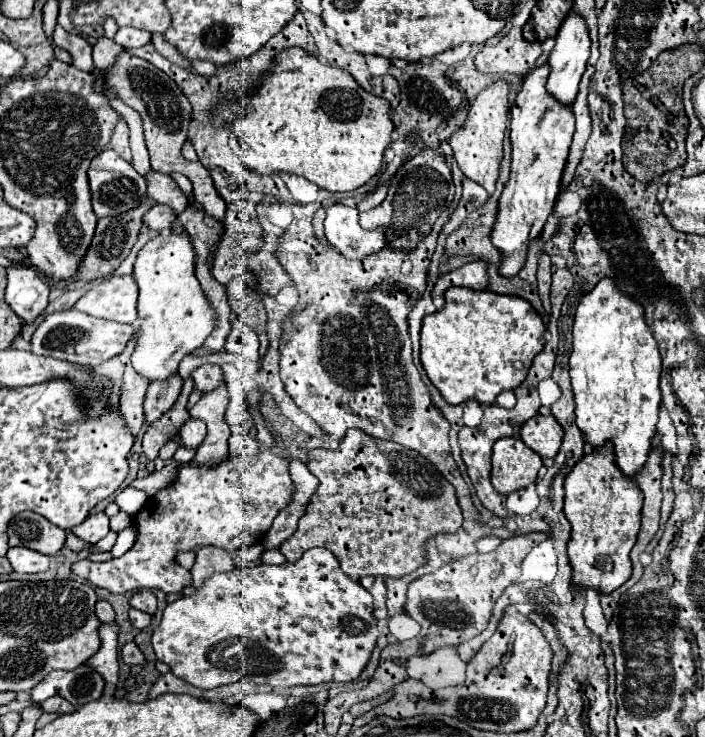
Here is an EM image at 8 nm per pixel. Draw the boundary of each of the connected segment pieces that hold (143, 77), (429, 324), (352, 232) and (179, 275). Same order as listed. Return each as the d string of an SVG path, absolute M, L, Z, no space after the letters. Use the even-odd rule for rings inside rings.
M123 50L117 56L117 62L113 64L113 70L105 72L107 86L131 108L135 108L143 118L143 130L145 130L145 142L151 156L151 168L157 172L181 172L185 174L193 184L193 196L195 200L219 222L225 218L225 202L217 194L213 180L209 172L203 168L201 162L189 162L181 154L181 146L187 138L187 128L191 122L191 104L181 92L181 88L173 82L171 76L157 70L151 62L133 56L131 52Z
M457 286L457 288L449 288L445 292L445 306L443 310L431 314L425 318L423 322L423 328L421 328L421 362L423 362L423 368L429 376L429 380L439 388L439 392L443 394L443 398L449 402L449 404L461 404L461 402L467 402L467 400L477 400L481 404L493 404L495 398L505 392L505 390L515 390L527 376L529 368L531 368L531 362L533 358L541 352L545 340L543 340L543 330L545 330L545 324L543 324L543 318L537 314L537 310L525 300L525 298L519 298L519 296L503 296L503 294L495 294L491 290L469 290L469 288L463 288L463 286ZM515 364L523 364L523 368L515 368Z
M343 204L327 208L325 236L345 258L363 260L385 246L383 228L363 230L359 226L359 210Z
M171 228L165 232L159 232L155 238L151 238L139 252L137 260L135 260L135 270L133 270L133 278L139 286L139 300L137 300L137 312L141 318L139 324L139 332L137 332L137 348L131 356L133 368L149 378L149 380L165 380L169 376L173 376L177 372L179 362L193 352L195 348L199 348L205 338L211 334L211 330L217 324L217 316L211 310L199 280L195 278L195 246L191 236L183 230L183 232L173 232Z

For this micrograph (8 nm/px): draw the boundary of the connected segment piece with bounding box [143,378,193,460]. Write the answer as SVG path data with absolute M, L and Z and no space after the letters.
M185 378L183 380L183 390L175 402L175 406L171 406L169 412L163 414L163 418L159 418L157 422L151 422L145 436L143 436L143 452L149 460L155 460L159 450L163 448L163 444L167 444L171 440L171 436L175 432L179 432L179 428L183 426L183 422L189 420L189 412L187 412L187 398L193 390L193 380Z

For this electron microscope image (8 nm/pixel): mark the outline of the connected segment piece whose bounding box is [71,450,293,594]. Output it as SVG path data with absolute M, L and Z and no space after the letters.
M261 450L253 458L227 458L215 468L195 466L195 464L183 464L181 472L177 474L175 482L161 490L159 494L151 496L147 504L137 514L137 526L139 536L129 552L125 552L121 558L109 560L109 562L91 562L91 560L79 560L71 566L71 572L99 588L107 588L113 594L121 592L137 592L137 590L163 590L165 594L179 594L187 584L191 584L191 572L185 572L183 566L175 564L177 552L185 550L197 550L199 546L219 546L235 554L245 544L257 544L263 540L265 530L273 524L273 518L287 506L291 494L293 494L293 480L289 476L289 462L273 454L269 450Z

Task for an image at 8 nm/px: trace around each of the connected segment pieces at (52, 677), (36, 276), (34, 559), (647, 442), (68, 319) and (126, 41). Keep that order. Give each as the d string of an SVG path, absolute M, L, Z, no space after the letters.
M87 664L77 666L77 670L71 672L49 672L33 690L33 702L41 704L43 700L47 700L49 696L63 696L65 700L69 700L75 708L97 700L103 694L103 686L105 680L101 678L101 674L97 674L93 668L89 668Z
M9 264L7 274L9 286L5 300L25 324L31 324L47 308L51 288L39 270L33 270L29 266Z
M9 548L7 558L15 572L45 572L49 568L49 556L29 548Z
M603 278L599 284L581 298L575 322L573 322L573 350L569 356L569 374L575 392L575 414L577 426L583 432L585 440L591 446L603 446L607 440L615 446L615 462L623 474L635 476L651 450L651 438L657 434L657 420L659 420L659 404L661 404L661 390L659 390L659 374L661 374L661 356L657 340L645 322L645 310L639 302L623 294L613 278Z
M71 308L63 312L53 312L39 324L39 328L31 338L31 352L39 356L53 356L59 360L79 362L95 368L101 362L121 354L133 336L135 336L135 328L131 324L97 320L89 314L81 314L79 310Z
M119 28L119 32L115 34L115 42L119 42L123 48L139 48L151 42L151 34L139 28Z

